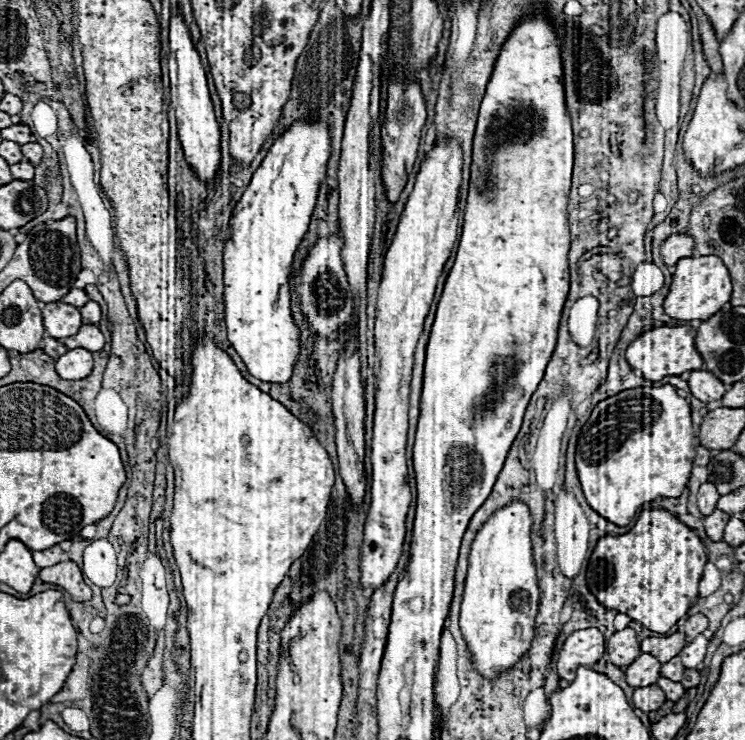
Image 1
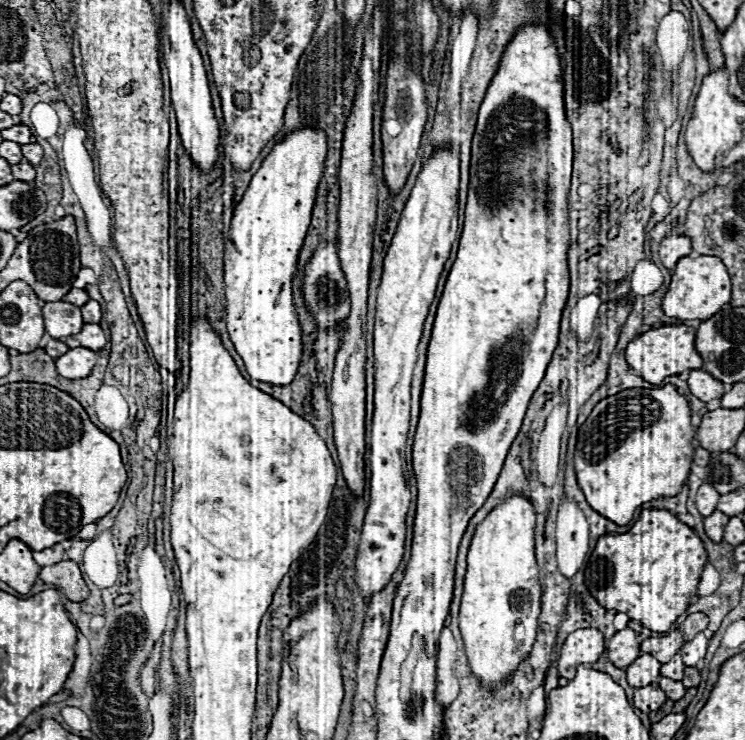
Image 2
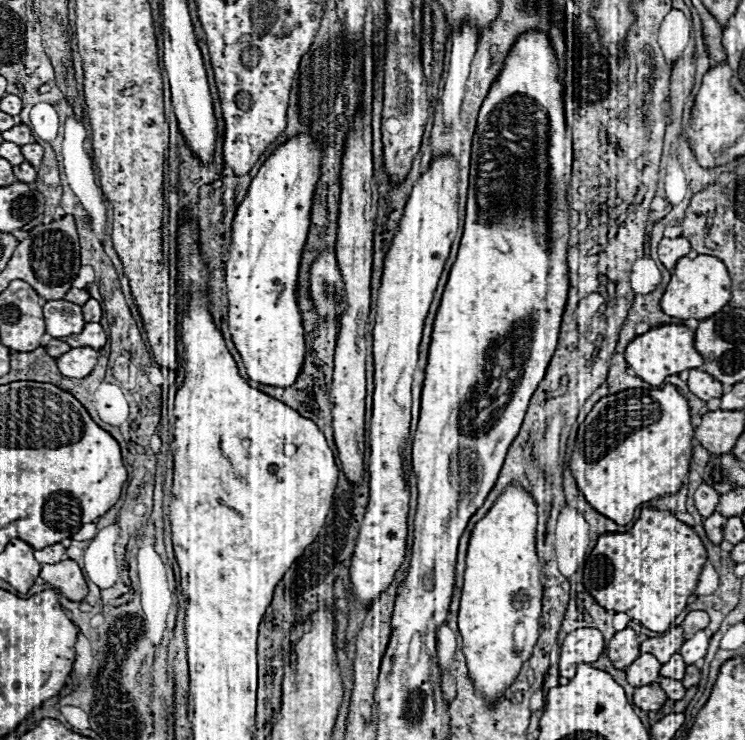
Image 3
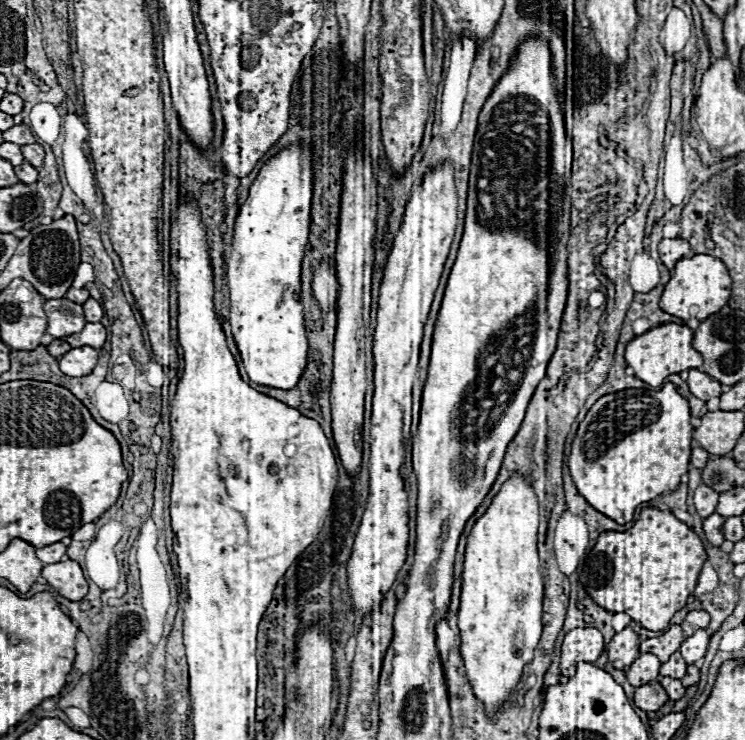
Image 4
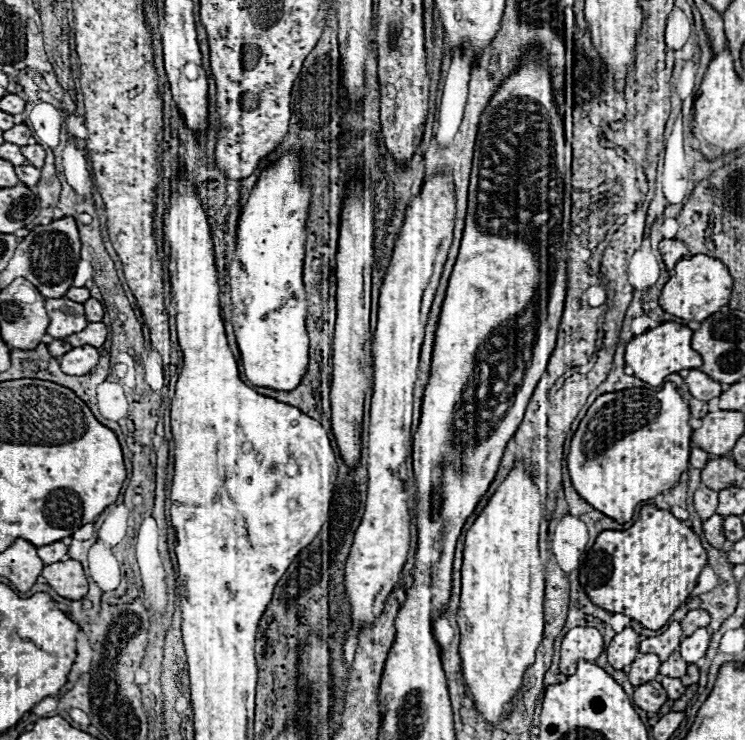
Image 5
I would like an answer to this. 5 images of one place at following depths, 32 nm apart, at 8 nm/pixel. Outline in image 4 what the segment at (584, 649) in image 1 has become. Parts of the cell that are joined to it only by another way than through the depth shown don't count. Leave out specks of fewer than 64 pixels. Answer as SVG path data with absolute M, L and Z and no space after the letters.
M596 628L570 630L562 642L560 674L572 676L572 672L576 672L576 664L580 660L596 662L602 652L604 652L604 640L602 640L600 630L596 630Z

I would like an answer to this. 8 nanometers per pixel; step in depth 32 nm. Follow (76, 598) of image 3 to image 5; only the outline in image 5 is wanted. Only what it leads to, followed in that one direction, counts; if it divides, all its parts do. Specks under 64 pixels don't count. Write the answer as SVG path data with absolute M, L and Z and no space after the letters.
M64 560L64 562L48 564L48 566L44 566L42 576L64 598L80 600L88 592L88 580L86 580L84 568L78 560Z

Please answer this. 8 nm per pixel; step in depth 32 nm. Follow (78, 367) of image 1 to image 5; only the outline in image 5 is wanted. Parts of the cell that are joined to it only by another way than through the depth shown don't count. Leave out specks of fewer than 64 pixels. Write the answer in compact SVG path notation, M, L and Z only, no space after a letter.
M78 346L72 348L70 352L66 352L60 360L60 366L64 372L68 372L70 376L84 376L88 372L94 370L94 366L98 364L98 350L94 346Z

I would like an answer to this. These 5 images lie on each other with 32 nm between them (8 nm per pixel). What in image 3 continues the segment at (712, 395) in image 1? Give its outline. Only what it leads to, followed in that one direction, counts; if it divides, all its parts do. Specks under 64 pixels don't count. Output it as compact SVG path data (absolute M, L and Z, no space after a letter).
M700 370L690 372L688 386L690 386L690 392L704 402L708 402L710 398L720 398L724 394L722 384L718 380L714 380L710 374L700 372Z

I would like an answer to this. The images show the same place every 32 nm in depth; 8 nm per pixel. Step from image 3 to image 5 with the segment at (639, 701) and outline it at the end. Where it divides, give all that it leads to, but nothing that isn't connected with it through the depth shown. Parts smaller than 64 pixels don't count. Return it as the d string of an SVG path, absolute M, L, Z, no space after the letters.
M656 680L638 686L634 692L634 704L644 712L658 712L666 700L668 700L666 690Z

